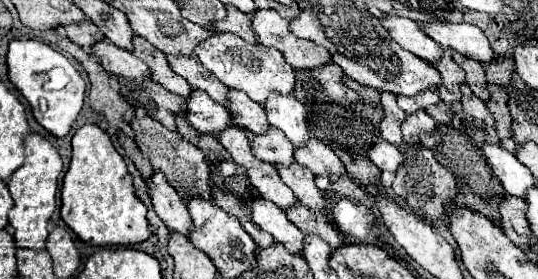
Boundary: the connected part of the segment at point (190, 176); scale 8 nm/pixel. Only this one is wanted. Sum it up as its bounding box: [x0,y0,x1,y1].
[131,117,211,201]

